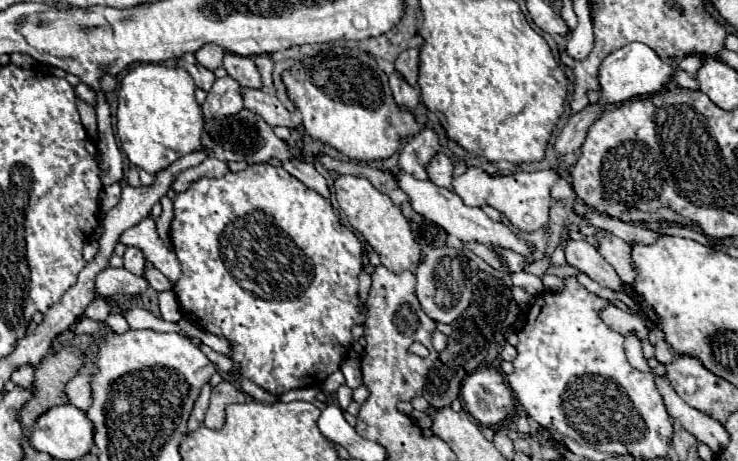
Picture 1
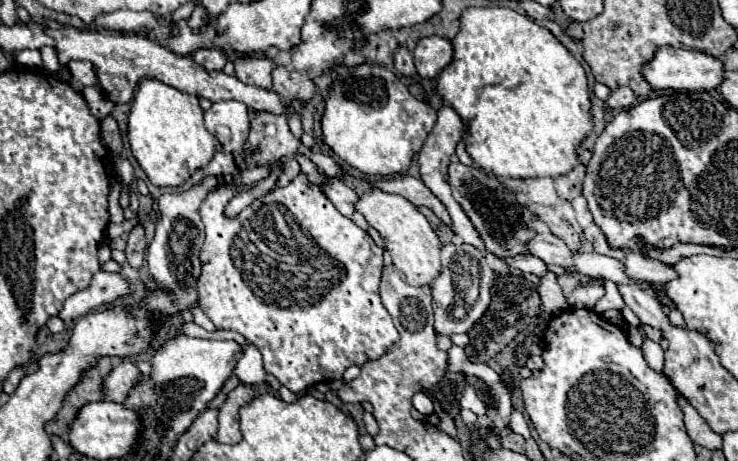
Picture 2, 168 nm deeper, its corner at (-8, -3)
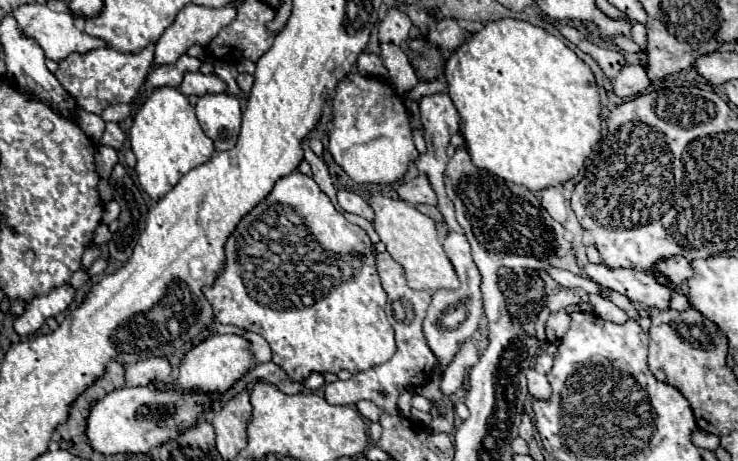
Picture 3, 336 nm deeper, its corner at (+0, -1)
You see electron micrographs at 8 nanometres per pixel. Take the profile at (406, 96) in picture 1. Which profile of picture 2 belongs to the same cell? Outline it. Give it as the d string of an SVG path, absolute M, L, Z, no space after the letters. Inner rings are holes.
M399 45L397 51L395 51L395 69L401 73L401 75L407 75L407 77L415 77L415 65L413 65L413 53Z

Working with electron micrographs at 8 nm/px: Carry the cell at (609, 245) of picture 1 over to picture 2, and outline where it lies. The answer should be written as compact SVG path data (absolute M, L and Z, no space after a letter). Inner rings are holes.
M627 253L627 275L637 281L647 281L653 285L665 285L671 279L677 279L677 271L673 271L673 265L651 259L641 253Z

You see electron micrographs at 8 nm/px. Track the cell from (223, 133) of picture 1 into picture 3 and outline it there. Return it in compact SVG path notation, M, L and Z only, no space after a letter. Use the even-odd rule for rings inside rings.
M339 189L339 205L349 211L349 213L355 213L355 215L361 215L365 217L367 221L373 221L373 211L369 209L369 205L353 191L347 191L347 189Z

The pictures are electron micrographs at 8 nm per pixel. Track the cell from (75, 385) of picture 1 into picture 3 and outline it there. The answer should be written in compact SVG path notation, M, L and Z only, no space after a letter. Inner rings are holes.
M145 359L125 365L125 381L129 387L141 387L155 381L165 381L171 375L171 365L165 359Z

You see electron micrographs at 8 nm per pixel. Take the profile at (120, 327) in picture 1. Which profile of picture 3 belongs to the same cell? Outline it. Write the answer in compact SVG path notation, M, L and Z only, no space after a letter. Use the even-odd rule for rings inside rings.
M247 331L247 333L241 333L241 337L249 341L251 353L253 353L253 357L255 357L255 361L257 361L257 363L271 361L271 349L269 349L269 343L267 343L261 335Z

